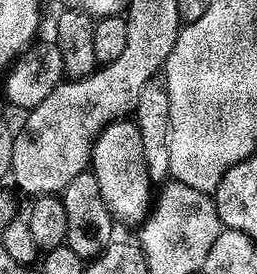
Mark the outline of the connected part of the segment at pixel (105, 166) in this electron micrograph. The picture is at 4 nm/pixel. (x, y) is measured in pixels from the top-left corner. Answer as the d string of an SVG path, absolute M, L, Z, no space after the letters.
M135 120L111 121L96 136L96 142L92 144L90 171L98 179L98 187L102 187L102 199L107 203L113 218L143 222L150 212L154 183L148 178L148 168L142 151L142 135Z

